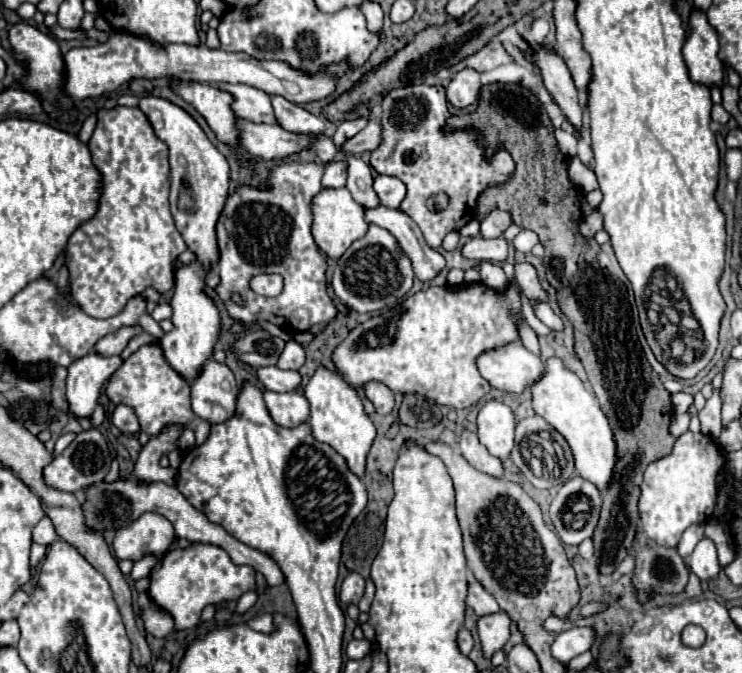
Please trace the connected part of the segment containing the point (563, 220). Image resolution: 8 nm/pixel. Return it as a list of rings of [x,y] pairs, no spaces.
[[[516,84],[482,86],[478,108],[474,112],[460,110],[456,116],[452,112],[444,126],[446,132],[468,128],[480,132],[478,140],[486,148],[486,156],[492,156],[504,144],[516,162],[516,170],[510,180],[506,180],[506,184],[490,186],[482,192],[482,196],[478,196],[476,218],[484,220],[494,208],[502,208],[512,214],[514,224],[540,236],[540,242],[546,250],[546,278],[556,290],[556,302],[560,310],[574,328],[574,350],[614,432],[618,460],[614,466],[614,476],[604,490],[602,514],[594,532],[598,568],[600,574],[608,576],[634,546],[634,536],[640,528],[638,496],[646,466],[668,456],[676,442],[676,438],[668,432],[674,414],[670,394],[662,386],[658,374],[650,368],[640,348],[630,318],[628,300],[622,296],[614,280],[598,266],[592,242],[588,242],[578,232],[582,218],[578,204],[580,192],[568,178],[568,156],[558,150],[554,128],[538,98]]]

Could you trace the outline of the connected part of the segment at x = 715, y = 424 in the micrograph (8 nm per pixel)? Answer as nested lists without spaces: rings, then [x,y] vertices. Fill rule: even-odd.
[[[720,388],[714,390],[714,394],[706,402],[704,410],[698,412],[698,418],[702,422],[702,434],[716,440],[720,436],[720,432],[722,432],[722,422],[720,422]]]

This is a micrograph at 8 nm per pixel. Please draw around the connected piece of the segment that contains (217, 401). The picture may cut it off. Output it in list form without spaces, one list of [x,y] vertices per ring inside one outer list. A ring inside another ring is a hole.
[[[208,360],[202,368],[202,374],[192,382],[190,388],[192,410],[198,418],[210,424],[220,424],[234,416],[240,388],[226,364]]]

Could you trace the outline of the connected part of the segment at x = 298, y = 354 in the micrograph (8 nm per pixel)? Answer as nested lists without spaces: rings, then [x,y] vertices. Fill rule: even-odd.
[[[294,340],[288,342],[284,352],[282,352],[282,356],[278,358],[276,366],[282,368],[282,370],[298,370],[302,364],[304,364],[304,350],[302,350],[302,346],[298,342],[294,342]]]

